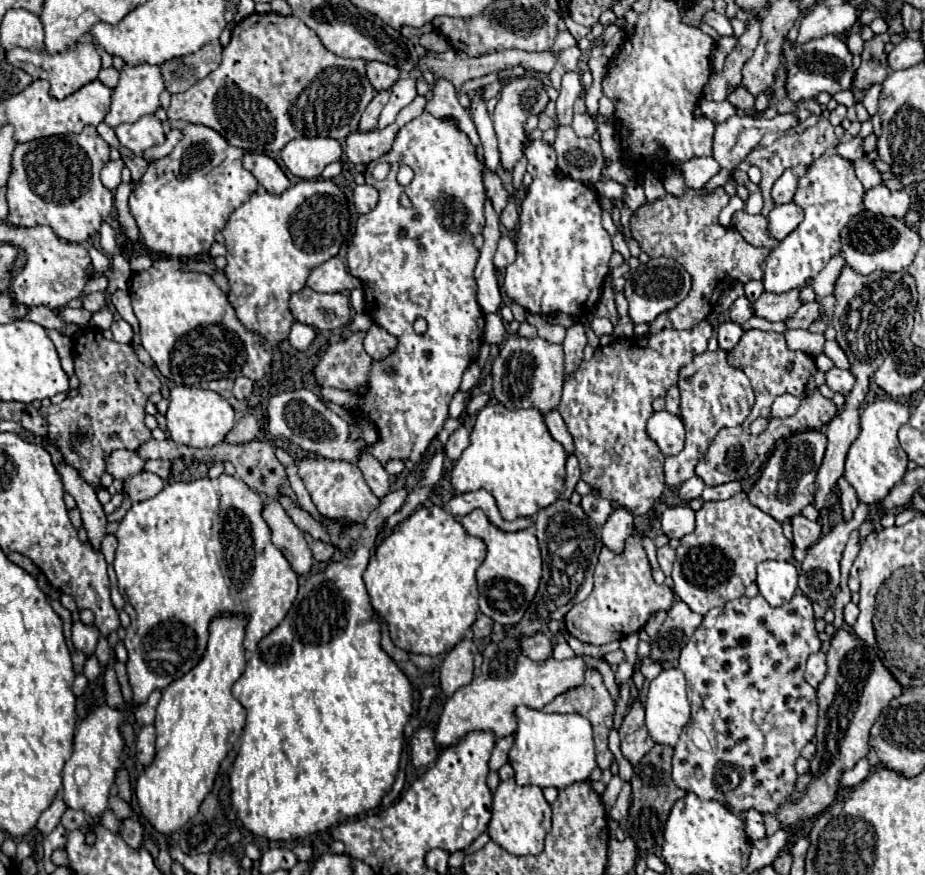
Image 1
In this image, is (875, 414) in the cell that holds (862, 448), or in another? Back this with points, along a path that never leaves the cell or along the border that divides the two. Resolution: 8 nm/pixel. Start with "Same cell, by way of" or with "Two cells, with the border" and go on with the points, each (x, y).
Same cell, by way of (872, 431)

